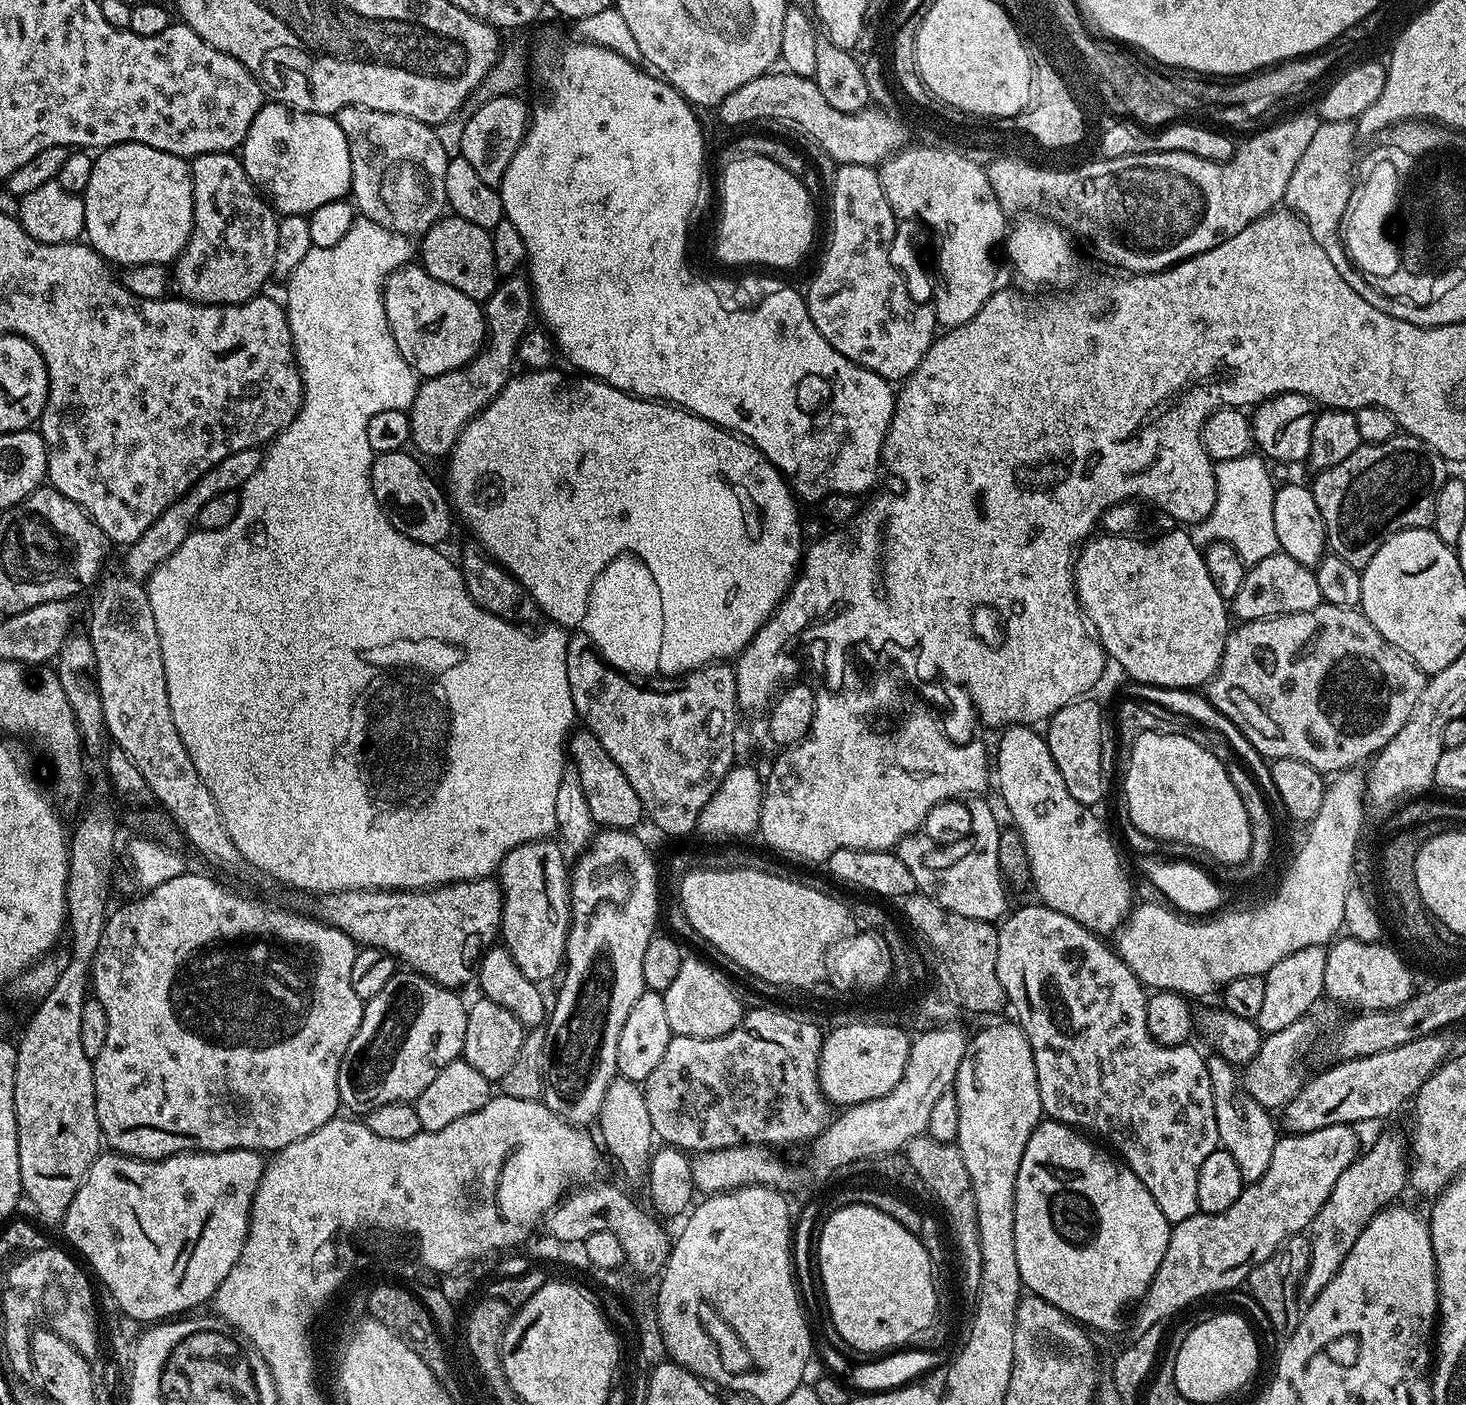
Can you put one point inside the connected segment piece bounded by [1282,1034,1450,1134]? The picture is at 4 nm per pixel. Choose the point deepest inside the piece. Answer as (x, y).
(1372, 1088)

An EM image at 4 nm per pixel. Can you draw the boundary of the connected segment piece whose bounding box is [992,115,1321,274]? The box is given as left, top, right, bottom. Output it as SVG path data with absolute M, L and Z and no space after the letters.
M1315 115L1312 116L1292 116L1273 128L1254 133L1223 164L1180 151L1135 152L1133 156L1113 160L1084 162L1077 168L1049 175L1044 169L1037 172L1024 167L1024 164L1006 160L992 168L992 182L1000 200L1004 201L1006 213L1014 214L1019 208L1041 213L1096 248L1096 256L1102 263L1125 268L1125 273L1162 272L1173 264L1218 246L1223 240L1234 238L1238 230L1246 230L1250 222L1273 211L1283 201L1290 176L1321 124Z

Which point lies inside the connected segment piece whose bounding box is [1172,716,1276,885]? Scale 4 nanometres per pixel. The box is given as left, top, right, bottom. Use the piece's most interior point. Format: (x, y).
(1260, 817)

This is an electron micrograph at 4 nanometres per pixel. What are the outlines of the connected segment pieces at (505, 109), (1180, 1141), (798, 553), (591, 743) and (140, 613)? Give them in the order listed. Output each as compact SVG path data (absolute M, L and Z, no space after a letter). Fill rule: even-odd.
M516 94L490 98L490 102L478 106L464 121L460 155L470 162L470 166L474 166L482 182L498 186L506 174L506 166L510 166L510 158L514 158L518 146L524 140L524 133L530 123L530 108L520 98Z
M1033 902L1033 904L1026 905L1025 908L1018 909L1017 912L1009 911L999 921L996 933L998 934L998 962L996 963L998 982L1002 982L1002 990L1007 1003L1016 1011L1015 1019L1030 1042L1030 1050L1034 1054L1034 1066L1038 1074L1038 1094L1044 1107L1043 1115L1047 1119L1056 1120L1059 1124L1066 1124L1070 1128L1083 1130L1088 1134L1097 1132L1105 1140L1105 1142L1103 1141L1105 1145L1113 1144L1117 1148L1115 1151L1118 1153L1119 1159L1127 1164L1130 1170L1134 1170L1134 1174L1138 1174L1142 1186L1146 1186L1146 1190L1150 1190L1150 1194L1154 1194L1154 1202L1158 1202L1158 1210L1162 1210L1162 1214L1166 1214L1169 1224L1174 1225L1197 1215L1200 1212L1198 1170L1202 1170L1202 1162L1206 1162L1206 1158L1210 1158L1210 1154L1214 1154L1220 1147L1218 1118L1214 1118L1214 1094L1210 1086L1210 1074L1205 1053L1202 1054L1198 1049L1192 1048L1191 1043L1167 1048L1153 1038L1150 1034L1150 1026L1146 1024L1149 993L1146 991L1145 985L1140 983L1137 976L1132 975L1132 971L1123 964L1109 945L1107 948L1100 941L1103 939L1097 933L1074 922L1074 918L1070 918L1058 910L1050 910L1045 904Z
M528 370L520 376L520 374L513 375L512 379L508 381L508 385L502 389L499 394L492 399L478 415L471 420L467 426L462 430L462 434L458 438L458 442L450 455L447 457L448 463L448 484L446 483L446 492L450 497L451 507L454 509L455 515L464 519L464 524L477 536L479 547L483 548L493 560L496 560L501 566L509 572L514 578L518 578L518 582L522 582L522 586L532 596L532 600L540 607L541 613L551 623L558 624L562 628L569 630L576 630L580 623L584 624L587 621L586 606L590 602L590 594L594 582L598 578L598 574L602 574L602 570L614 558L625 554L631 554L644 561L650 574L654 576L655 581L659 583L658 592L662 594L662 626L663 641L662 641L662 658L658 660L659 671L665 677L675 678L683 676L686 672L693 672L695 668L705 668L708 664L719 664L721 662L731 661L733 658L743 652L754 638L754 634L758 634L758 630L764 625L768 619L771 618L776 607L782 604L784 596L792 588L792 583L795 582L798 575L798 569L802 563L802 544L800 548L800 540L802 541L802 517L800 512L796 509L798 500L795 495L790 491L789 481L786 479L784 473L779 472L776 468L771 466L763 466L759 468L758 465L752 464L752 456L754 457L754 449L749 441L741 438L739 435L733 434L727 430L720 436L720 440L700 440L700 432L708 432L708 436L712 436L712 423L704 420L701 416L694 416L690 412L684 411L679 406L669 406L664 402L657 402L655 400L644 399L641 404L636 404L636 408L648 408L648 412L636 412L636 432L640 432L640 440L624 440L624 436L628 436L628 432L632 432L632 424L628 424L628 420L632 420L632 416L628 416L628 404L624 404L624 399L627 398L629 393L618 390L614 386L604 384L601 380L593 380L591 378L579 378L580 380L564 380L564 376L557 370ZM688 424L696 424L696 428L692 428L692 432L696 432L696 436L688 436ZM668 428L672 428L672 436L676 436L676 428L684 428L684 444L700 444L700 448L572 448L572 456L568 456L568 444L672 444L672 436L668 436Z
M576 730L571 733L566 744L566 752L570 757L571 767L578 774L578 782L582 786L582 794L586 794L586 806L590 806L590 814L593 821L601 829L622 828L625 830L635 829L639 820L645 819L644 807L634 794L634 786L626 782L626 774L618 770L618 762L602 750L602 742L594 738L594 734L587 730Z
M124 574L119 575L105 575L99 581L95 589L96 601L92 604L92 617L89 618L86 628L86 634L94 646L96 685L102 698L102 714L107 735L115 747L130 754L130 762L138 766L138 774L142 774L142 778L146 778L146 786L150 786L152 800L168 811L165 812L167 817L180 829L181 837L192 843L193 850L198 855L236 872L245 867L244 856L238 846L234 846L210 790L201 782L186 746L182 746L182 738L178 738L174 714L170 714L170 694L166 694L162 646L158 642L158 626L154 626L154 610L150 610L148 589L139 580L133 580Z

